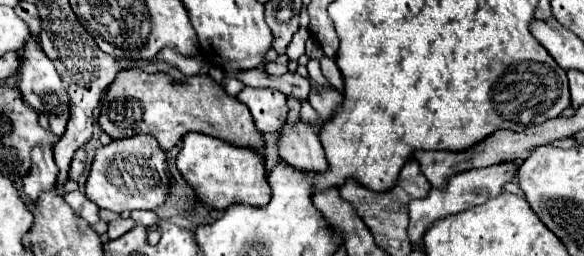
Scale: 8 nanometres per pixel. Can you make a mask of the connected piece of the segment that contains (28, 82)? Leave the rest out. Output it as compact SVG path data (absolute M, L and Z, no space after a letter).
M29 37L17 53L19 53L19 59L21 59L21 65L19 65L19 91L21 91L23 99L37 113L45 113L49 117L51 131L57 137L61 137L65 127L67 127L67 119L69 119L69 95L65 93L65 87L61 83L61 77L55 71L53 61L45 55L45 51L37 45L37 41L33 37Z

